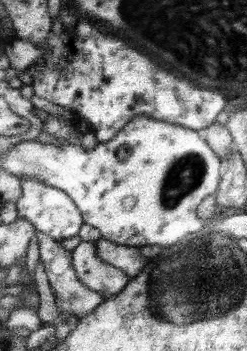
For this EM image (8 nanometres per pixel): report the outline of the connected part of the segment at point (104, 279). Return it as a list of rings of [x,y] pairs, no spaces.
[[[81,241],[72,250],[72,266],[78,280],[106,301],[118,294],[131,278],[122,269],[102,260],[97,250],[96,244]]]

